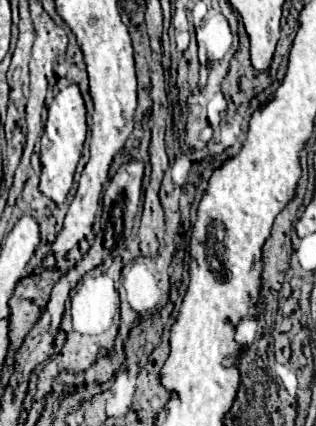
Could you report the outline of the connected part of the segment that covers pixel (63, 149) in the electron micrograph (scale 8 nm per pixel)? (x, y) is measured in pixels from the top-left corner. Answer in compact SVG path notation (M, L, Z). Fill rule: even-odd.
M68 85L54 97L54 101L48 107L48 119L40 149L40 193L52 199L56 205L62 205L66 201L66 195L72 187L72 177L82 153L84 139L86 139L86 107L78 85Z

